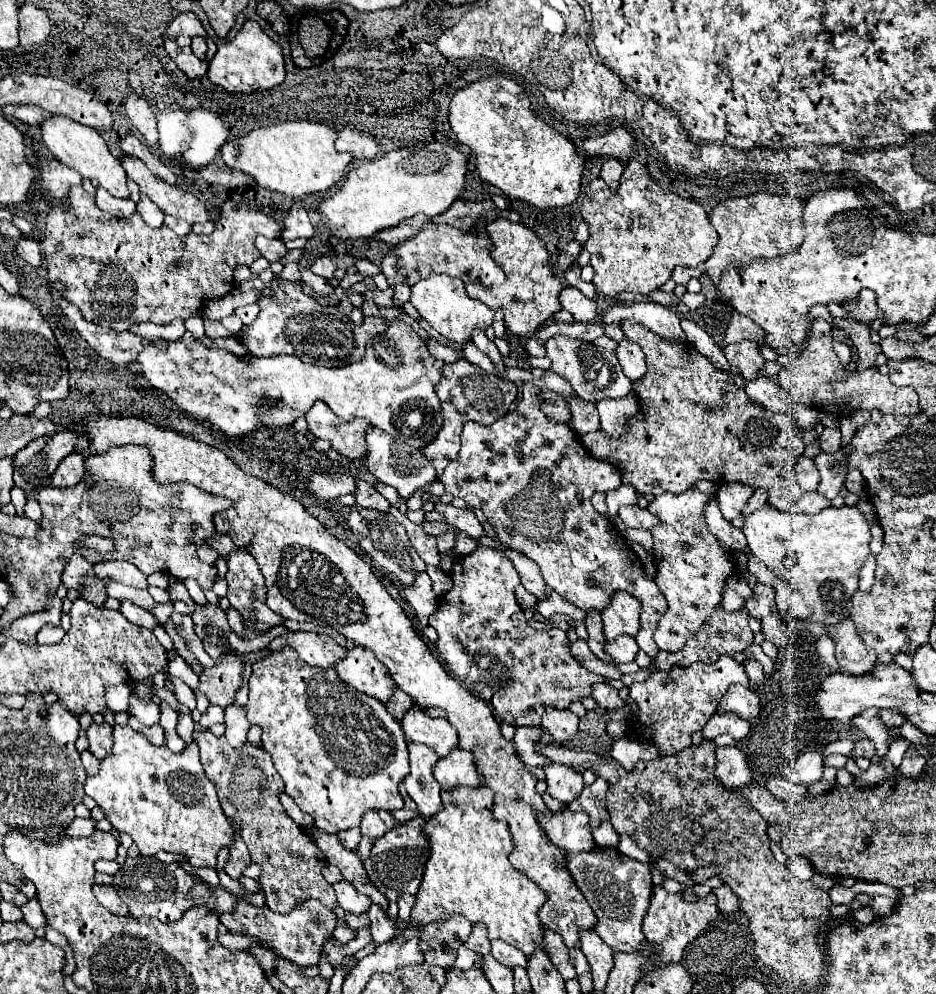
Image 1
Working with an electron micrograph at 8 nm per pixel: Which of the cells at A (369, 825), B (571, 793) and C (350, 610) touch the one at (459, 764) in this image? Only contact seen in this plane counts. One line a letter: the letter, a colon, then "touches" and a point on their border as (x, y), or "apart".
A: apart
B: apart
C: touches (475, 761)

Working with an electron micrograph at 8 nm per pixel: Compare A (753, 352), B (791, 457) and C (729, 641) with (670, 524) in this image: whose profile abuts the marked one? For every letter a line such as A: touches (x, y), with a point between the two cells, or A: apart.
A: apart
B: touches (674, 492)
C: touches (691, 631)

